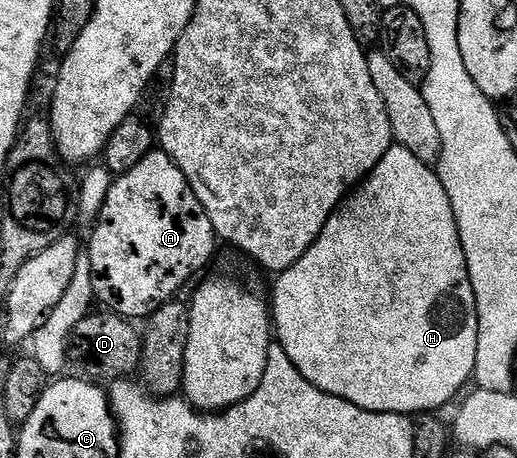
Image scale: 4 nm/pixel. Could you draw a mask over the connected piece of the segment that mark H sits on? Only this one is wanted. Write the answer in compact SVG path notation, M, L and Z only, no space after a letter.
M393 144L376 163L365 181L349 195L343 197L337 211L324 223L324 231L304 251L295 265L277 274L272 297L272 329L277 344L292 359L294 369L320 391L336 395L364 411L373 413L400 413L403 415L430 415L442 411L446 404L467 384L471 384L476 367L476 343L478 342L478 308L476 295L468 275L468 263L464 259L464 247L460 243L460 231L456 227L456 215L452 203L448 203L448 191L440 183L437 172L424 164L412 151Z

